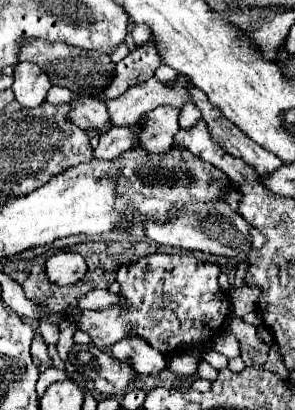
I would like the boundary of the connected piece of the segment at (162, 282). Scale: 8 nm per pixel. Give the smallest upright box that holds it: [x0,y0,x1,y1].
[77,254,231,354]

